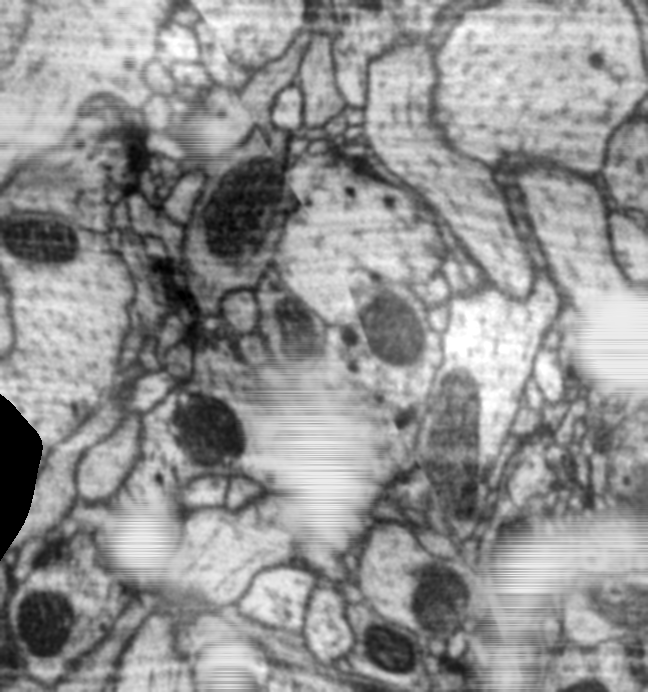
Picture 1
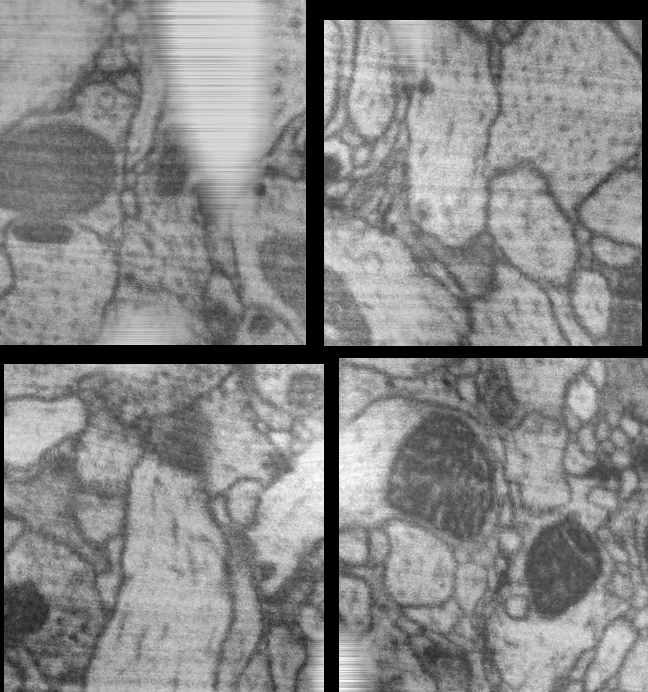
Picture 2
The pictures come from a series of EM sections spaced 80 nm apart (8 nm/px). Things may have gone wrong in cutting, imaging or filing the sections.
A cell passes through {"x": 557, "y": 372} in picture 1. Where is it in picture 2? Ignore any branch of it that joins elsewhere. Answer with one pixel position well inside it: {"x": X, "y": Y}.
{"x": 583, "y": 399}

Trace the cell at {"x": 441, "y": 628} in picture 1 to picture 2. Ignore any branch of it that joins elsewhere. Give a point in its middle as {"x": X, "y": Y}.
{"x": 418, "y": 572}

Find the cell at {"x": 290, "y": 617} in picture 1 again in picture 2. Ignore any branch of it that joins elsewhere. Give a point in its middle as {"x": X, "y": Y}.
{"x": 308, "y": 619}

